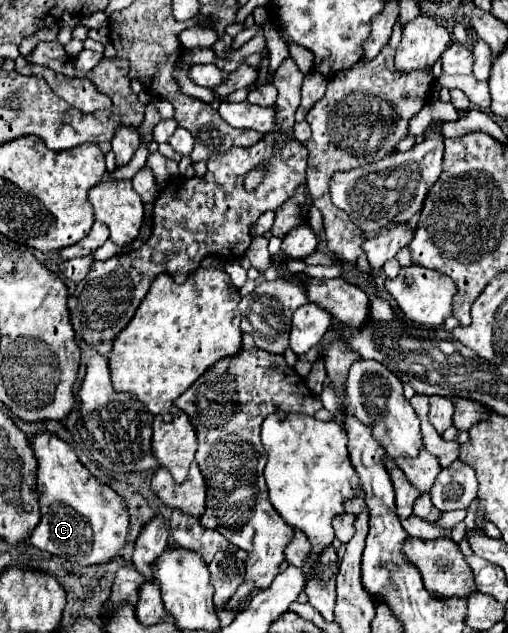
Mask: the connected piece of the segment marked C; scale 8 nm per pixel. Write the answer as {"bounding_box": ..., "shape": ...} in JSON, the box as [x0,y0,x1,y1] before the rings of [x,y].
{"bounding_box":[28,432,128,564],"shape":[[[38,432],[30,440],[38,470],[36,492],[40,496],[40,522],[28,542],[40,550],[60,556],[72,564],[106,564],[126,544],[128,510],[124,500],[100,484],[78,460],[74,448],[52,432]]]}

